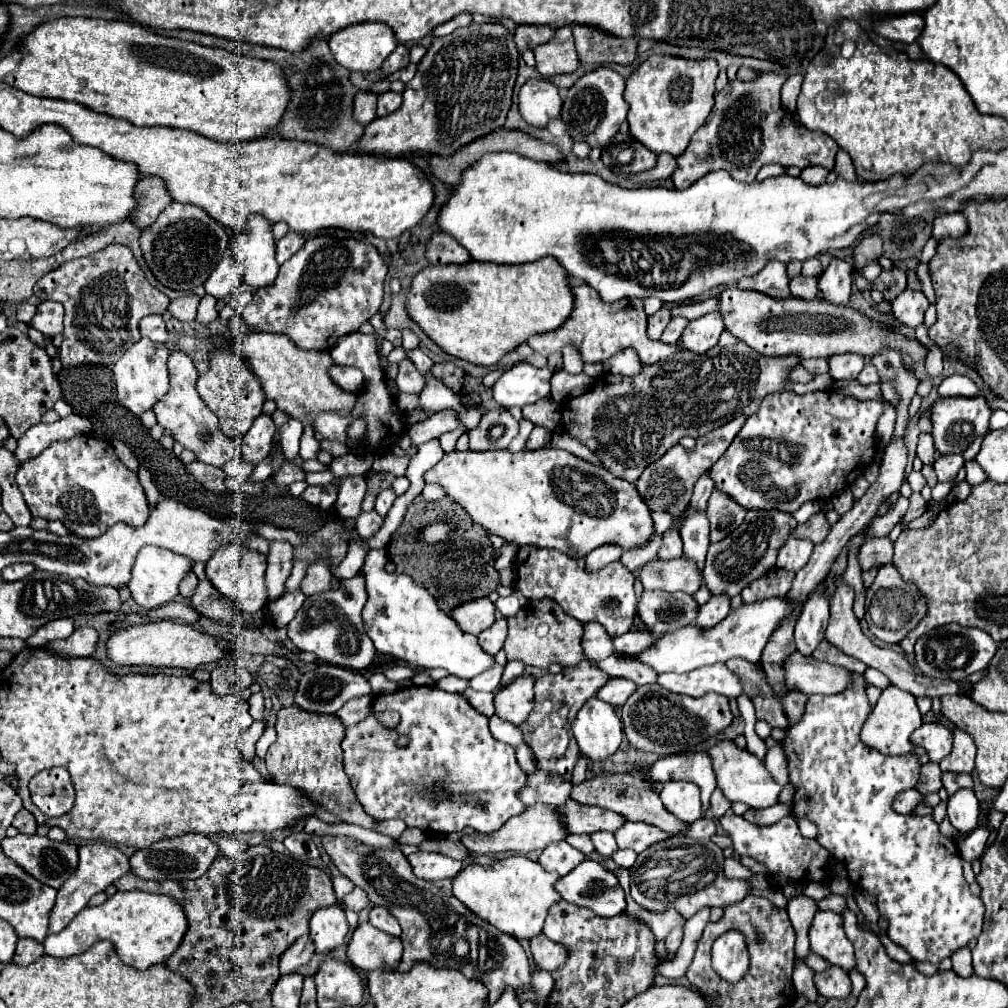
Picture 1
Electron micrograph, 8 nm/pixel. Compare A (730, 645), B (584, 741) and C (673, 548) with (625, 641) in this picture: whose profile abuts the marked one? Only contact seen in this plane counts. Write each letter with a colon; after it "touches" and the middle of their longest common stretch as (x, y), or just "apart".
A: touches (647, 647)
B: apart
C: apart

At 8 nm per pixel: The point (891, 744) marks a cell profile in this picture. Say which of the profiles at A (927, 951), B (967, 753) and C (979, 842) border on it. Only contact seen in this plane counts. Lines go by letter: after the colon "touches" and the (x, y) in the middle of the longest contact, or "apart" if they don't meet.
A: touches (874, 747)
B: apart
C: apart

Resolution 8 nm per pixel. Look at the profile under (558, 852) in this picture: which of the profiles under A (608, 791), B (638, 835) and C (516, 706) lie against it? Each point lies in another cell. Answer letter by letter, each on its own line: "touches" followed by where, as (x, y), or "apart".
A: apart
B: apart
C: apart

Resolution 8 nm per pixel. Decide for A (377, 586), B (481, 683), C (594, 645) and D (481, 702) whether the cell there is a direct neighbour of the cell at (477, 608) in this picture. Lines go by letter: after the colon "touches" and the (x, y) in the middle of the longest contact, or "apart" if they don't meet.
A: touches (460, 627)
B: apart
C: apart
D: apart

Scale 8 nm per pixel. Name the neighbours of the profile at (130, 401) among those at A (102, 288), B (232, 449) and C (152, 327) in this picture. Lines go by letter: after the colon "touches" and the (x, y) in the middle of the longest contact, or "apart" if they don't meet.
A: touches (125, 351)
B: touches (168, 380)
C: touches (154, 340)

